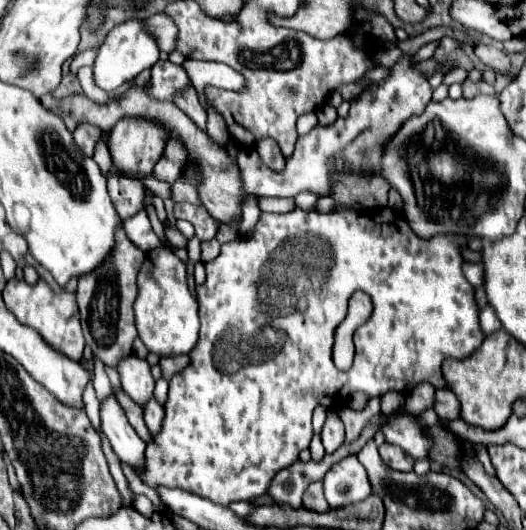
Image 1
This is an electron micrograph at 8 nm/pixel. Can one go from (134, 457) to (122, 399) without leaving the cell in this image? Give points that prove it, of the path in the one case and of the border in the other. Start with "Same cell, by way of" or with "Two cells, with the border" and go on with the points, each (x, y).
Two cells, with the border (113, 394), (116, 404), (120, 405), (120, 408), (124, 411), (124, 416), (127, 416), (129, 425), (135, 429), (139, 437), (142, 437), (148, 443)

